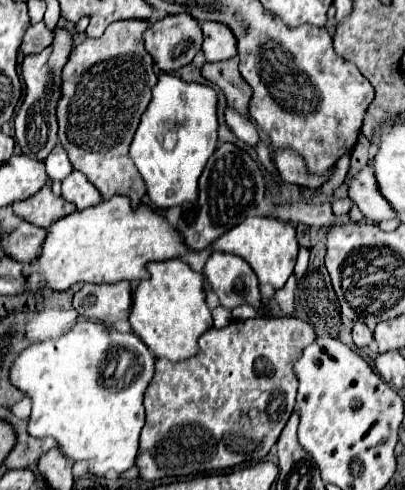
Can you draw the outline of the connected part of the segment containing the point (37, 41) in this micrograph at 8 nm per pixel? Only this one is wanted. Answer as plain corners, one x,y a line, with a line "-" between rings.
40,21
40,23
34,23
34,25
26,31
20,49
22,49
24,55
40,53
46,45
50,45
50,39
52,39
52,33
50,33
48,27
44,25
44,21

